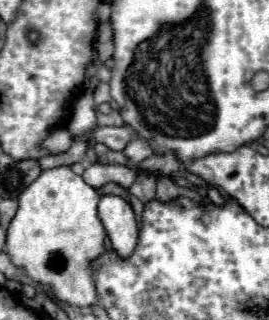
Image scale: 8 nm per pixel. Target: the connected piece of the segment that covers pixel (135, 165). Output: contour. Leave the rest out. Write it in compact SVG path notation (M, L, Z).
M131 140L125 148L123 148L123 154L129 158L129 168L131 170L139 170L139 166L141 166L141 162L145 160L145 158L149 158L149 156L153 156L153 150L151 150L151 146L147 144L147 142L143 142L143 140Z

